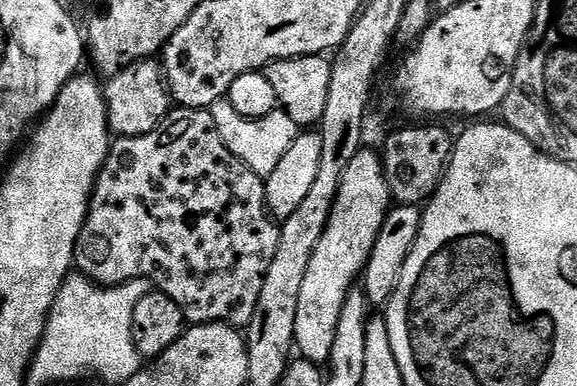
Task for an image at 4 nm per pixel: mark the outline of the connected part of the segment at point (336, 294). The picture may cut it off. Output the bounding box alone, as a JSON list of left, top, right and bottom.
[294,147,390,366]

